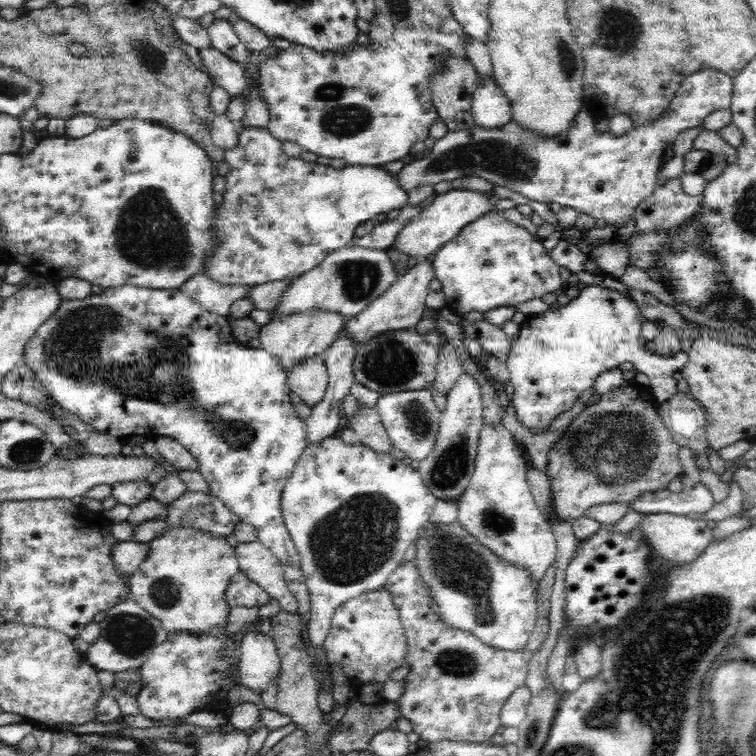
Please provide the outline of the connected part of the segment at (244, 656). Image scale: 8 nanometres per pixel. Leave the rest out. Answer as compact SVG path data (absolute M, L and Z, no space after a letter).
M248 632L241 640L239 652L241 685L261 695L270 684L278 686L282 674L281 658L270 634Z

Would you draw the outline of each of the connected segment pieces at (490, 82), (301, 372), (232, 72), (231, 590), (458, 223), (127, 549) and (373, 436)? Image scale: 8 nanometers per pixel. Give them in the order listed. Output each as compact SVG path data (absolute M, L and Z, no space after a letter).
M487 79L486 81L479 80L478 88L473 92L471 111L474 125L484 129L499 129L512 121L510 101L508 101L508 97L504 95L504 91L496 86L494 79Z
M322 355L303 360L287 374L291 392L298 394L302 403L310 408L324 398L328 383L329 374Z
M213 46L198 48L198 53L203 62L203 70L216 86L225 88L232 99L243 94L249 81L244 75L244 69L236 61Z
M239 570L228 582L224 598L230 608L234 606L252 607L266 604L269 594Z
M452 188L444 195L436 194L432 204L424 207L406 224L406 227L396 236L391 247L408 257L424 260L431 254L434 255L444 244L453 240L468 224L494 209L494 199L489 198L486 194Z
M131 540L117 541L110 548L112 563L114 563L118 575L126 581L128 588L133 572L140 566L146 554L148 554L148 543L140 544Z
M358 402L358 412L354 412L352 418L347 418L345 425L361 438L364 446L376 452L388 453L393 448L375 406L366 406Z

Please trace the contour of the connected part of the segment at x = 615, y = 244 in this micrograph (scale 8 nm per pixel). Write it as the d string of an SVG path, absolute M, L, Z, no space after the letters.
M615 239L594 247L588 256L596 261L604 273L608 273L614 279L622 277L626 269L631 266L626 244Z

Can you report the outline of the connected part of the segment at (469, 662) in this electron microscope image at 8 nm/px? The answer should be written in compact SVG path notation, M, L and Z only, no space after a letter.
M416 559L404 560L384 582L384 589L390 593L392 604L398 611L400 623L406 637L405 664L409 666L409 674L403 678L403 695L397 701L402 718L412 723L414 731L421 740L429 743L448 740L460 743L490 742L502 725L500 712L512 692L525 685L528 656L523 651L505 651L484 644L480 638L448 626L432 606L433 600L427 584L422 580Z

